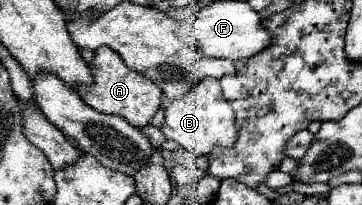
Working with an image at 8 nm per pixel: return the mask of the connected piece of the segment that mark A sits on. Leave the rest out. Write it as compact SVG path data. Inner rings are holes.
M100 46L96 50L96 58L92 60L90 70L94 76L94 84L78 88L78 94L86 100L90 108L104 112L104 114L118 114L136 128L150 124L150 120L154 118L154 114L158 112L162 104L162 90L150 78L128 68L124 60L120 58L120 54L108 46Z

